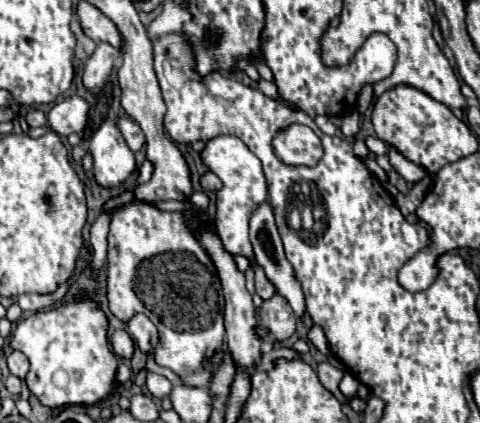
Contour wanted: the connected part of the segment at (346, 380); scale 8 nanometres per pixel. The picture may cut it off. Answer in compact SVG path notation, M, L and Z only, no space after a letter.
M344 374L342 382L340 382L340 392L344 396L356 396L356 388L358 388L358 380L352 374Z

